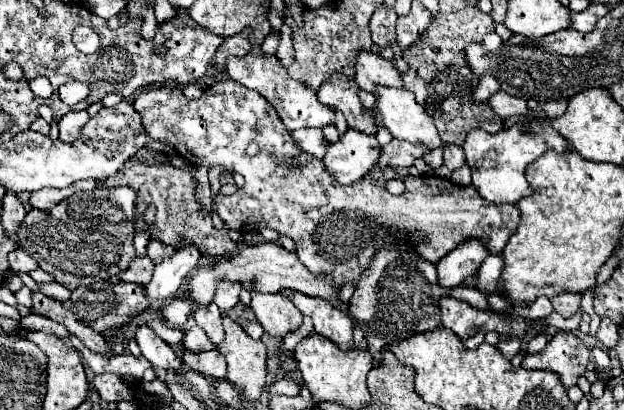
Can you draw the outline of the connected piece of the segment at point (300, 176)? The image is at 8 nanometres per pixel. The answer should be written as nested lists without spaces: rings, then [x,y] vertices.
[[[235,80],[217,82],[217,86],[207,88],[197,100],[187,100],[181,88],[151,86],[135,98],[133,106],[153,140],[173,146],[179,156],[183,156],[191,164],[223,164],[227,172],[237,172],[245,178],[245,186],[239,188],[233,196],[215,198],[217,214],[231,230],[247,234],[267,226],[283,236],[289,236],[297,246],[299,262],[315,276],[329,276],[335,288],[341,288],[345,284],[357,286],[359,276],[363,274],[363,270],[367,270],[369,262],[377,254],[377,248],[383,246],[387,236],[397,230],[403,234],[407,244],[415,246],[415,252],[423,260],[437,264],[445,254],[471,238],[483,238],[489,254],[501,254],[507,238],[511,238],[515,226],[519,224],[519,210],[515,210],[515,204],[499,206],[487,202],[477,194],[473,186],[459,186],[445,178],[425,174],[421,178],[407,178],[407,192],[403,196],[391,196],[385,190],[387,180],[401,178],[393,168],[371,170],[359,182],[353,182],[349,186],[335,182],[331,174],[327,174],[321,160],[311,158],[311,154],[303,154],[303,150],[299,150],[299,146],[291,142],[289,132],[275,114],[275,108],[263,96],[247,90],[245,86],[239,86],[239,82]]]

